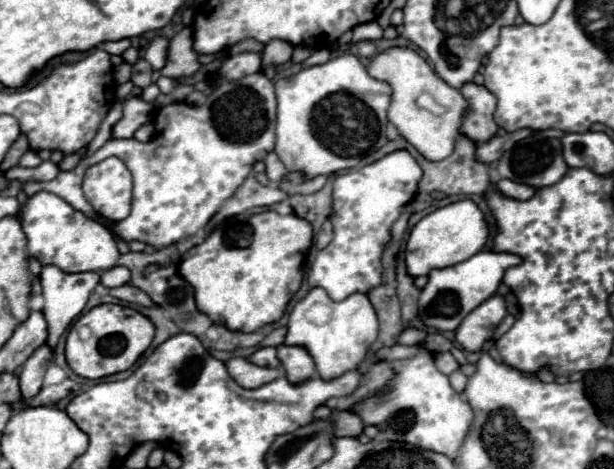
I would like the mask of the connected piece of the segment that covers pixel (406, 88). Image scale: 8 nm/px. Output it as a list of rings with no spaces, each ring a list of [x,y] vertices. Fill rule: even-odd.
[[[389,47],[377,53],[369,61],[367,73],[391,85],[393,93],[387,117],[397,127],[397,131],[429,161],[441,161],[443,157],[449,157],[451,149],[455,147],[455,137],[459,137],[459,125],[463,113],[467,111],[467,101],[463,101],[463,95],[457,89],[449,87],[441,77],[437,77],[437,73],[429,67],[429,63],[415,49],[409,47]],[[423,93],[433,95],[433,99],[447,111],[443,115],[433,115],[431,111],[419,107],[417,97]]]

